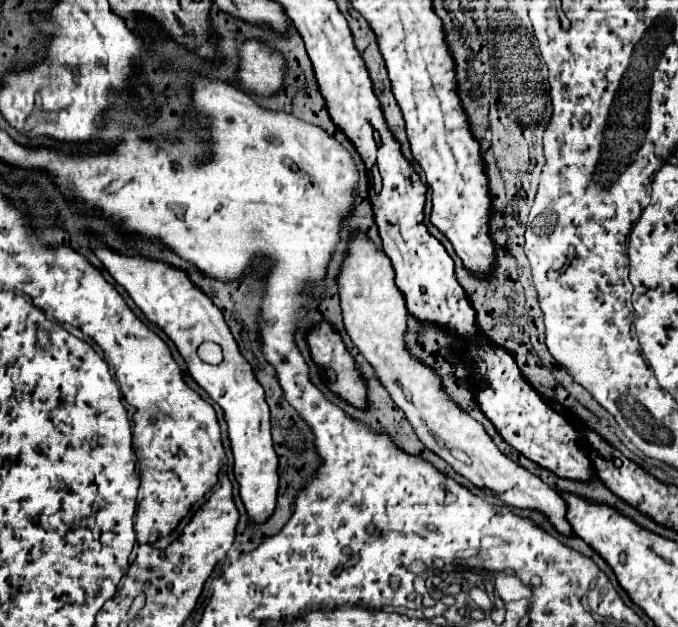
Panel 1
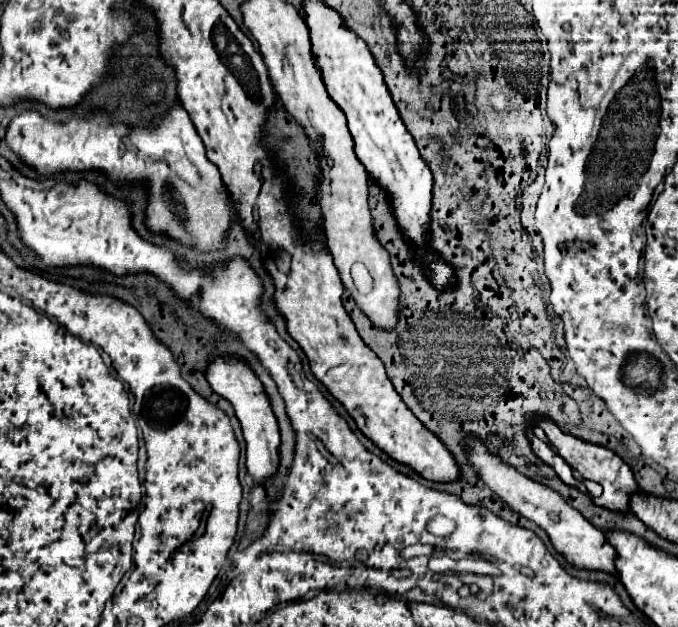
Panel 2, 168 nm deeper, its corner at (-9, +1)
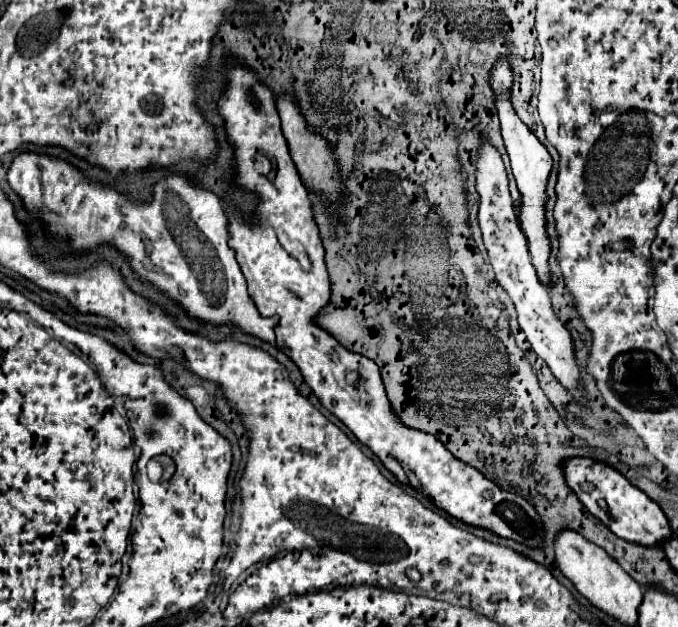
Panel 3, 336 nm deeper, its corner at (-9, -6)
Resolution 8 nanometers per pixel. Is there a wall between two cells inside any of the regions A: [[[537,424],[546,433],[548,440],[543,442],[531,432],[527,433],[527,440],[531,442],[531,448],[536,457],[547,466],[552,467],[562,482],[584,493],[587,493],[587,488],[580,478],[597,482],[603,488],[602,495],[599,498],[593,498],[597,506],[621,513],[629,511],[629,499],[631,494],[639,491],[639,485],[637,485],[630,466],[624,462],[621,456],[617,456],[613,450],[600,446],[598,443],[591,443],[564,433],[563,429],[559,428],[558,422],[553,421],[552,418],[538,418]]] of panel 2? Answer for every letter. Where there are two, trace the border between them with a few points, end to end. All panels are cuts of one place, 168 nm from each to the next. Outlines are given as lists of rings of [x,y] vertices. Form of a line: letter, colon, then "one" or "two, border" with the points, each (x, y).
A: one

